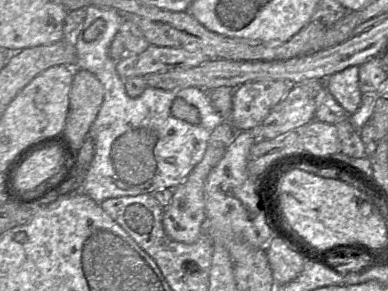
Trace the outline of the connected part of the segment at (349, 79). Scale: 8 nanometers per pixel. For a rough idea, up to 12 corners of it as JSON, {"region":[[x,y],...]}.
{"region":[[359,66],[325,79],[325,86],[349,113],[362,100]]}

